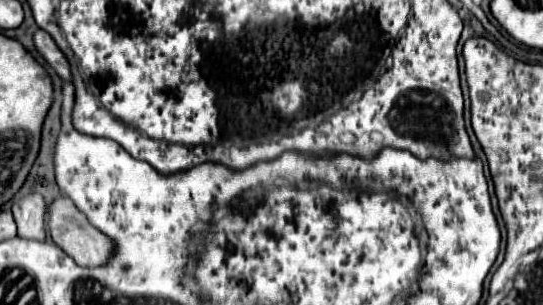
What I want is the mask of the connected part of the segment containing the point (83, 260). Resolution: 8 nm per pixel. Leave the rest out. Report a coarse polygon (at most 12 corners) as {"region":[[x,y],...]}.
{"region":[[69,197],[49,207],[53,241],[81,267],[103,267],[115,243]]}

